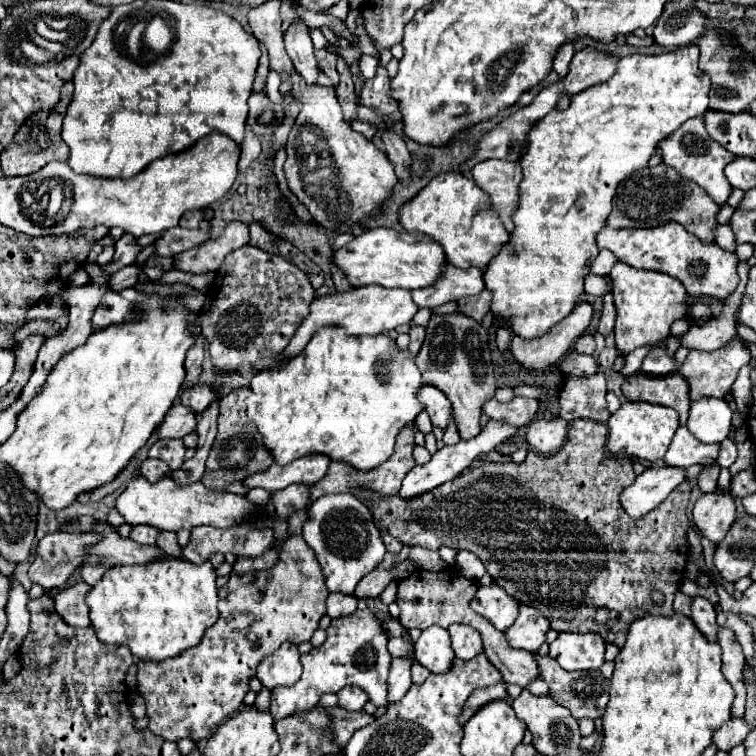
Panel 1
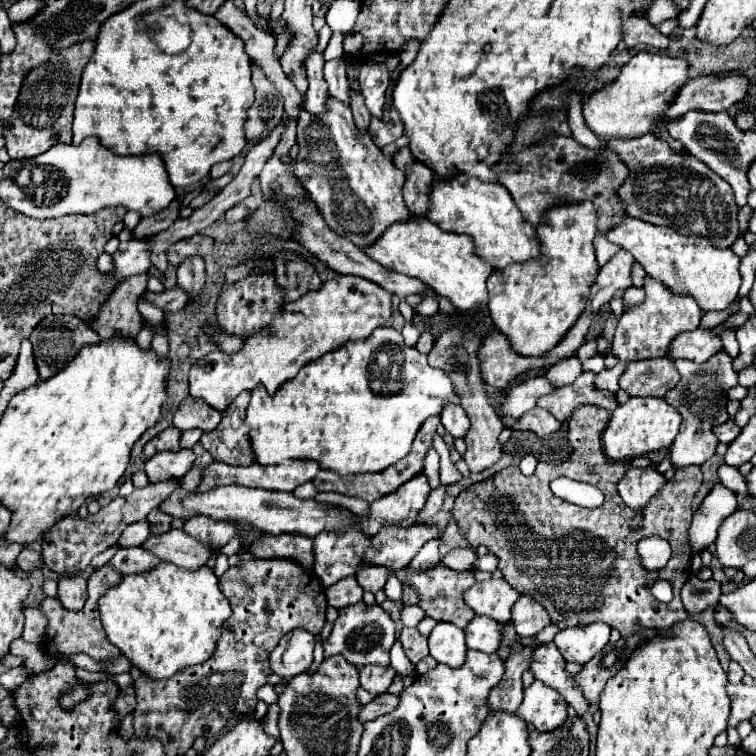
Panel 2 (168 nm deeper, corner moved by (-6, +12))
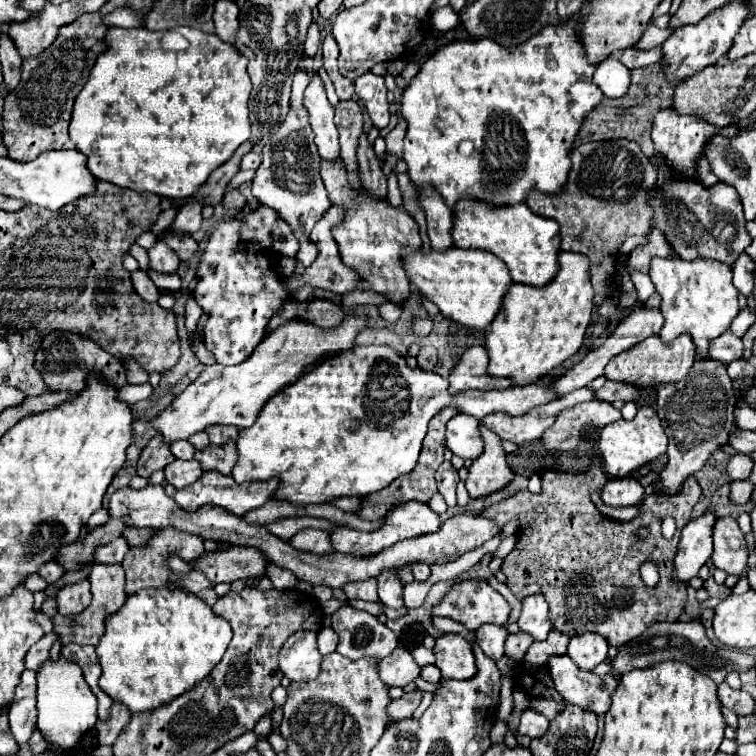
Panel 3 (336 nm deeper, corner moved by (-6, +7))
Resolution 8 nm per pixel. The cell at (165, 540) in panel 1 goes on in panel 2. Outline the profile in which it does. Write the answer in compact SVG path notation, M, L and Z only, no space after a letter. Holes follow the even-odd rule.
M158 508L156 510L152 510L148 516L146 516L146 520L148 520L148 524L152 524L152 534L164 534L164 532L168 532L170 530L170 522L172 522L172 516L168 516L168 514L164 514L164 512L160 512Z

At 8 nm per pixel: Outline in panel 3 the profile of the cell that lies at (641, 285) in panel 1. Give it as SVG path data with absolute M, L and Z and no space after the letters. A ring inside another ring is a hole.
M688 333L678 335L672 343L664 343L660 335L654 335L636 343L632 349L626 349L624 353L620 353L620 357L612 357L612 361L608 361L606 365L604 375L610 381L634 383L638 387L656 387L660 383L680 381L692 367L694 359L696 359L696 345Z

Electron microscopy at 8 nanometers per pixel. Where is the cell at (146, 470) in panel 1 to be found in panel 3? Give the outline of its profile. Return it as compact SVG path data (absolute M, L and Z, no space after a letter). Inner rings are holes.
M176 459L164 467L164 475L166 475L166 483L174 485L176 489L184 489L202 475L202 467L196 459L190 461Z

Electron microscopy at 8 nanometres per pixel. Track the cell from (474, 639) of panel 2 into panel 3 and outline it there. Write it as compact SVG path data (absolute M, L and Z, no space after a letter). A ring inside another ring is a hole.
M482 625L480 629L476 629L476 639L478 645L482 647L482 651L490 657L490 659L500 659L504 655L504 641L508 637L506 627L496 627L496 625Z

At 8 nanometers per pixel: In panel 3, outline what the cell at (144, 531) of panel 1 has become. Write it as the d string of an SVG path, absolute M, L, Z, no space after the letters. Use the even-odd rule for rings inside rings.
M118 537L116 541L110 541L108 545L102 545L98 551L96 551L96 557L94 561L96 563L122 563L126 553L130 551L130 545L124 537Z

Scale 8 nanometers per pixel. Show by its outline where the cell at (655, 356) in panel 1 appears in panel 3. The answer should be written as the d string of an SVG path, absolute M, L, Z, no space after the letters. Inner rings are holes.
M726 331L724 335L720 335L720 337L716 337L716 339L712 339L708 343L708 355L710 355L710 359L722 361L724 365L740 359L742 357L742 349L744 347L742 347L740 337L732 335L730 331Z

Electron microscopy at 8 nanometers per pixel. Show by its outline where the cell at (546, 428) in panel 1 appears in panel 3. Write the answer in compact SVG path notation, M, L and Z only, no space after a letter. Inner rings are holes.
M583 387L573 391L568 397L538 405L536 409L530 409L520 417L512 417L508 413L492 413L482 419L482 425L492 429L500 439L508 439L516 445L522 445L526 441L540 439L546 433L546 429L554 425L554 417L562 409L593 399L596 399L596 391Z

